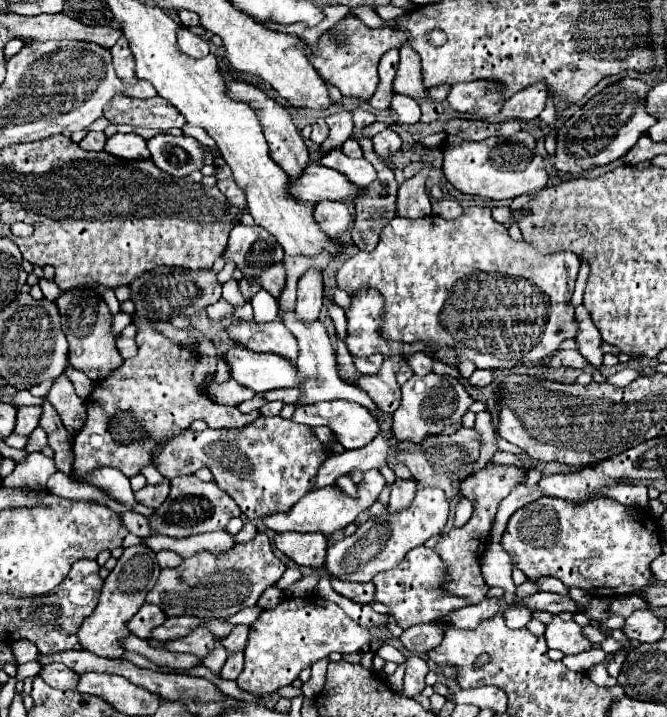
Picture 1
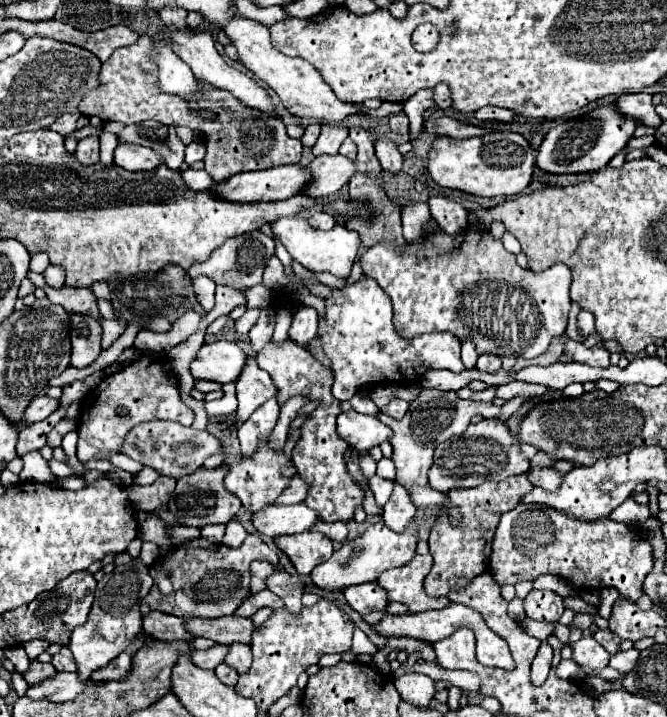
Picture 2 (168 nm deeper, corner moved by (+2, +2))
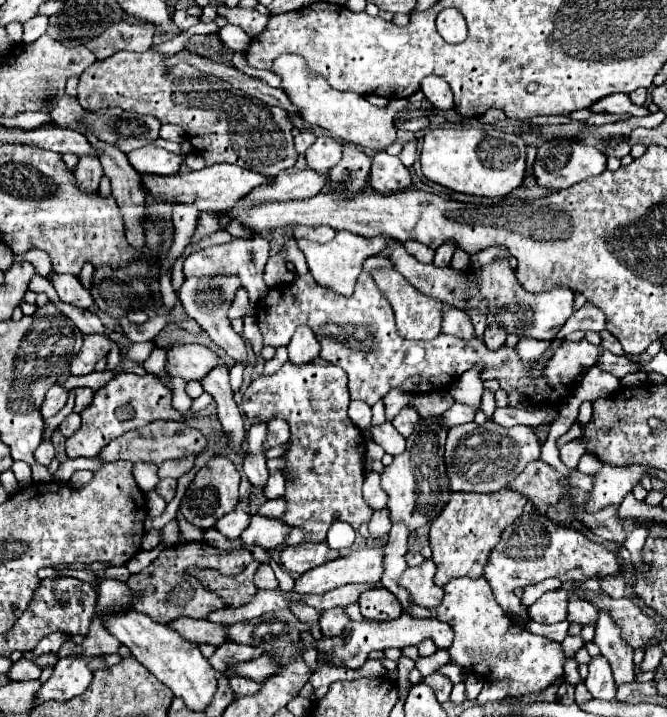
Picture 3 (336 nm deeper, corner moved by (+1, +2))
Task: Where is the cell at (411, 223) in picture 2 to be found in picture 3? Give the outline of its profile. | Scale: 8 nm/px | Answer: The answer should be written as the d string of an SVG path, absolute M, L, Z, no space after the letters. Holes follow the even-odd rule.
M406 241L404 247L406 247L406 251L408 251L410 255L414 255L420 263L432 263L432 259L434 259L434 251L430 251L426 245L422 245L422 243L418 243L418 241Z

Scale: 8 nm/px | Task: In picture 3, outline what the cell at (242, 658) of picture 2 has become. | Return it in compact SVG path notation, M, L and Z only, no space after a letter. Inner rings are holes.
M232 675L230 677L230 687L232 687L234 695L240 697L240 695L252 695L252 693L256 693L260 689L260 683L250 681L248 677L234 677Z

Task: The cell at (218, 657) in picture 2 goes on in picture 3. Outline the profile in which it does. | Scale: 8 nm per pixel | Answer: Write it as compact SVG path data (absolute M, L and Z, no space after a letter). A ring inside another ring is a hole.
M226 641L226 643L222 643L220 647L216 647L214 655L208 657L208 661L210 661L210 665L212 665L218 673L224 673L224 671L228 671L232 665L236 665L236 663L250 661L256 653L258 653L256 647L248 647L248 645L238 645L238 643Z

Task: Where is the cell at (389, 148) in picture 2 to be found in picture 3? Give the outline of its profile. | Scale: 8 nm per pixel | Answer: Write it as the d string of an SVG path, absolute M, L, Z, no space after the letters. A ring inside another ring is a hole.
M378 151L372 159L370 185L378 193L398 193L402 187L410 185L410 173L398 157L388 155L386 151Z

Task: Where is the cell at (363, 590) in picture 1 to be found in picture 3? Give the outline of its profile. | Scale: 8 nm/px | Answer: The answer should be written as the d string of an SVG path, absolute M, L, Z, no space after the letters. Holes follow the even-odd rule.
M382 587L366 589L366 593L362 593L362 597L358 599L358 605L362 615L370 621L390 621L402 615L400 601Z

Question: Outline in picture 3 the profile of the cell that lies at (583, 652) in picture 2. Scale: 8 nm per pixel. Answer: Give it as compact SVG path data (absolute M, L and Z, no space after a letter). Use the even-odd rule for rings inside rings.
M604 655L592 657L592 661L588 663L588 677L584 679L584 683L596 699L614 699L616 693L614 675L610 661Z

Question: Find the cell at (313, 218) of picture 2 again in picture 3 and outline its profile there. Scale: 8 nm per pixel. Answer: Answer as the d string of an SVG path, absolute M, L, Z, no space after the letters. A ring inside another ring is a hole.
M318 225L318 227L296 227L294 229L294 237L304 237L304 239L312 239L312 241L330 241L336 235L336 231L328 225Z

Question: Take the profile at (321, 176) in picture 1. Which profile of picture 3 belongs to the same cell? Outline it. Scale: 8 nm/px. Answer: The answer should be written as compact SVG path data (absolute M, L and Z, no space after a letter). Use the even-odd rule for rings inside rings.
M230 163L204 167L200 171L190 171L184 175L170 175L170 177L144 175L142 177L142 183L148 189L150 197L162 197L166 201L176 201L176 203L194 203L194 205L198 205L200 211L214 211L214 213L232 209L252 189L266 185L270 181L274 181L274 177L266 177L262 173L254 173L250 169L242 169L242 167L230 165Z

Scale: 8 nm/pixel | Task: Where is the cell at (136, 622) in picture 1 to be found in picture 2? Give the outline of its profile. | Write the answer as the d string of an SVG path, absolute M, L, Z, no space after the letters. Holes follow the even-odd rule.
M151 613L143 617L143 629L153 639L159 641L191 641L193 635L185 629L185 621L181 617L165 615L165 613Z

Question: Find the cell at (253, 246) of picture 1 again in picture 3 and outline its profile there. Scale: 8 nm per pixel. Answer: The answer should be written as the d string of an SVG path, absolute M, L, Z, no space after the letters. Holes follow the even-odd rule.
M252 235L248 239L234 239L224 245L214 245L200 249L186 257L184 261L184 275L186 277L200 277L200 275L234 275L242 281L242 287L248 291L248 297L252 303L262 301L268 293L268 285L264 283L264 265L270 255L270 241L262 235Z

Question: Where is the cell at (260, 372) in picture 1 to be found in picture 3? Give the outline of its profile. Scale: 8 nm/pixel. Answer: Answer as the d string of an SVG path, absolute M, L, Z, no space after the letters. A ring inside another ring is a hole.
M174 345L168 351L166 369L174 377L182 377L186 381L200 381L218 367L220 355L204 345Z

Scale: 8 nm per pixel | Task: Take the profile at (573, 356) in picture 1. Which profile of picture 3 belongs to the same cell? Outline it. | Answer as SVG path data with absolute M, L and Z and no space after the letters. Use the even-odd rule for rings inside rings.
M602 349L602 351L600 351L596 365L602 367L604 371L616 375L618 379L622 379L626 373L634 373L634 371L638 371L632 359L628 359L626 355L624 355L624 357L618 357L618 355L610 353L608 349Z

